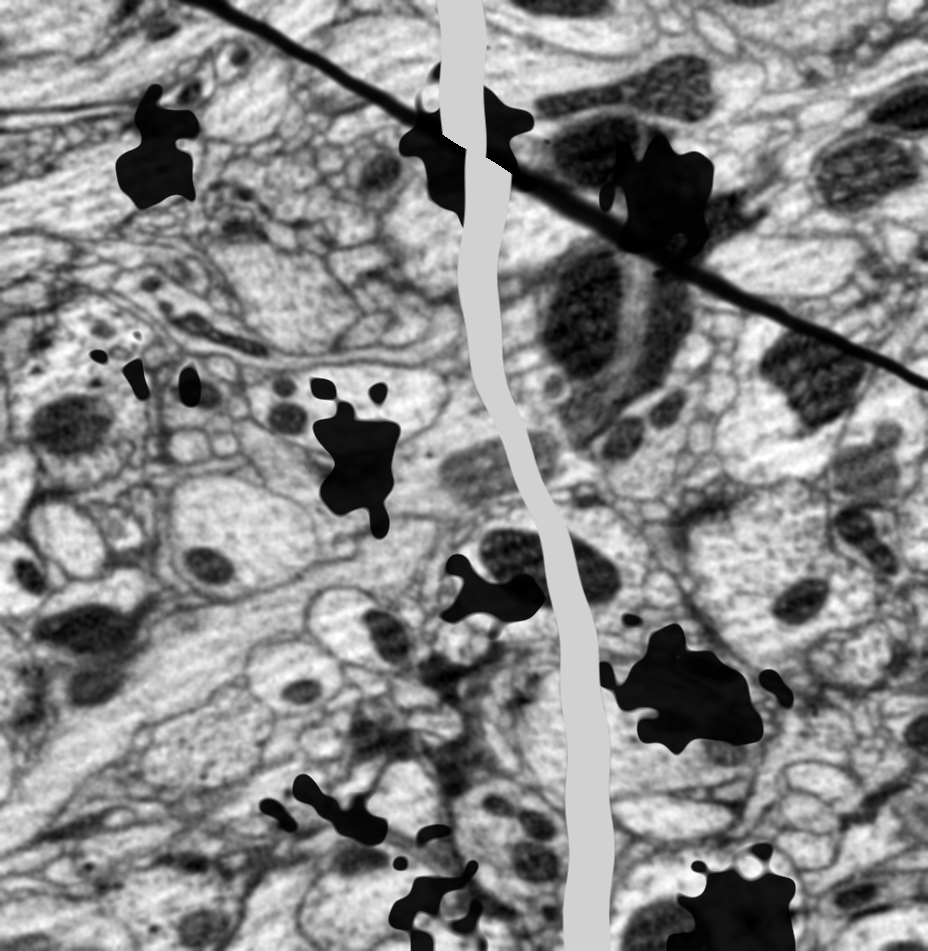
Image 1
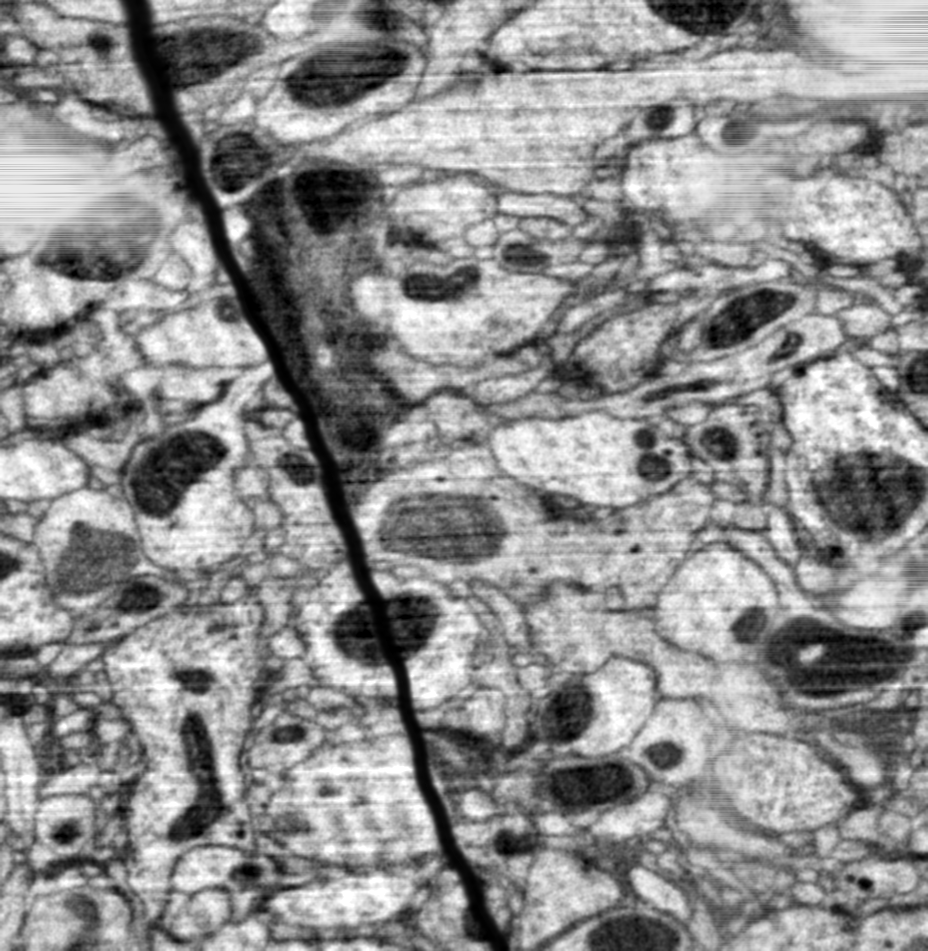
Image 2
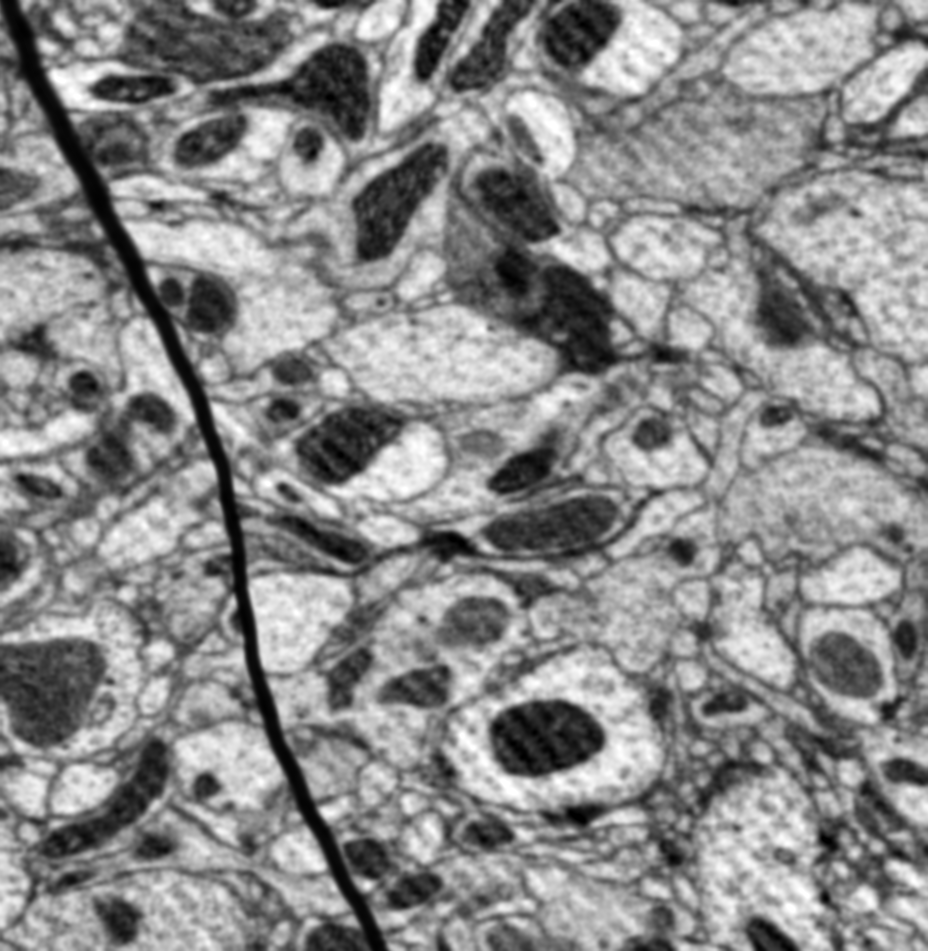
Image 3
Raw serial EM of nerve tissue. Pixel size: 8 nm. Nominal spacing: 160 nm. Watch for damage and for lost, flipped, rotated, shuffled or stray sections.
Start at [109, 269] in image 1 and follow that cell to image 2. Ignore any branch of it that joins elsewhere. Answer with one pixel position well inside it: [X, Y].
[862, 321]

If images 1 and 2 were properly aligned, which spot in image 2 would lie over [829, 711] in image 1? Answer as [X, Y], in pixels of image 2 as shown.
[164, 780]

